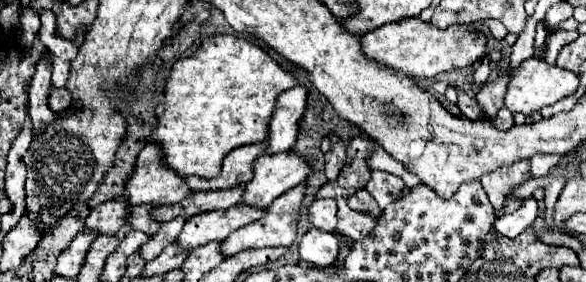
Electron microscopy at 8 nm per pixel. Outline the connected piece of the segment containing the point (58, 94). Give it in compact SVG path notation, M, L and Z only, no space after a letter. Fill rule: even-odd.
M52 89L50 93L50 109L52 111L64 111L70 107L72 99L66 99L68 91L66 89Z

